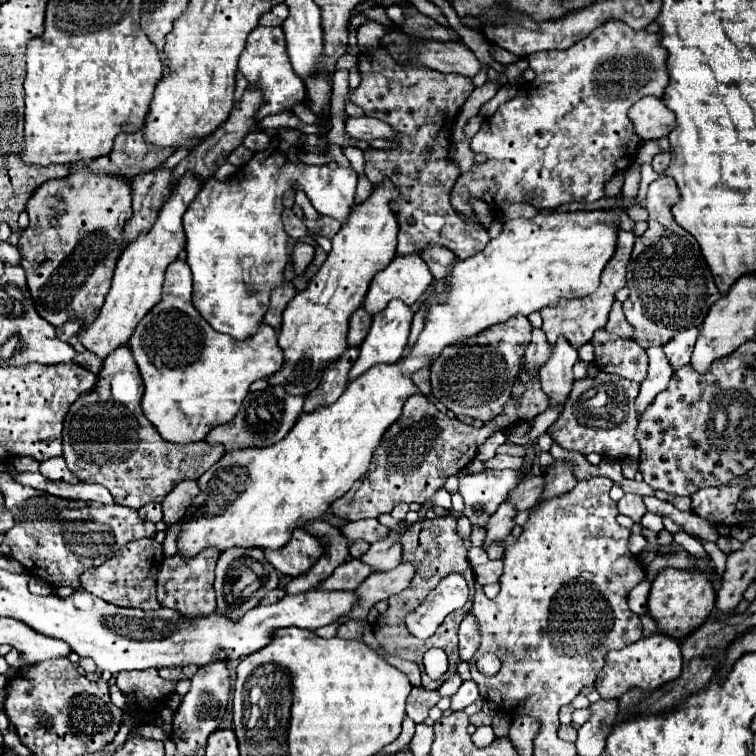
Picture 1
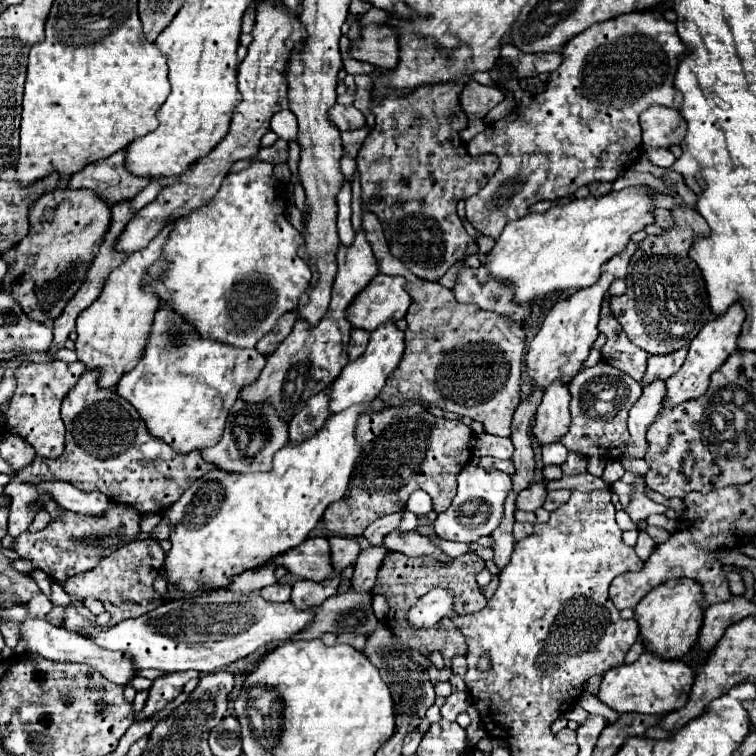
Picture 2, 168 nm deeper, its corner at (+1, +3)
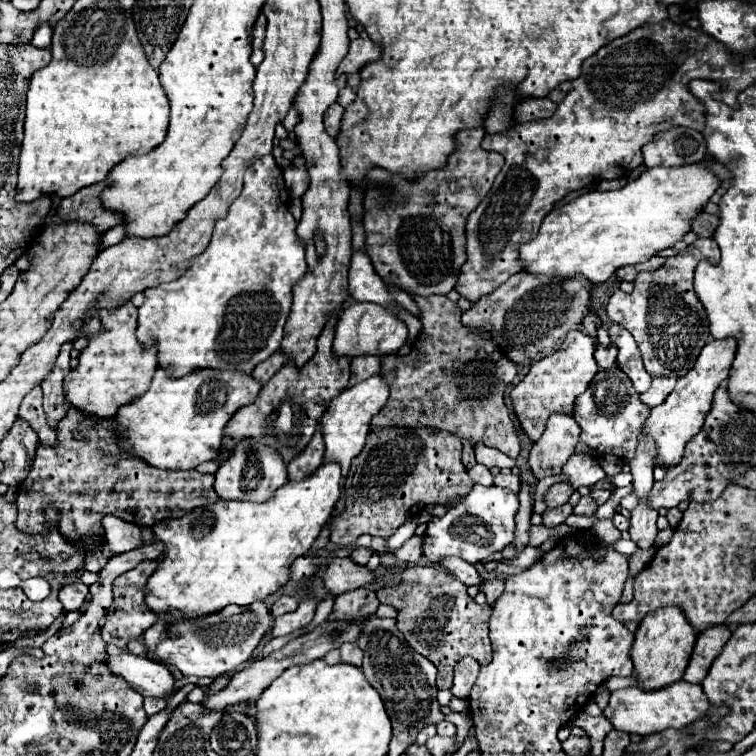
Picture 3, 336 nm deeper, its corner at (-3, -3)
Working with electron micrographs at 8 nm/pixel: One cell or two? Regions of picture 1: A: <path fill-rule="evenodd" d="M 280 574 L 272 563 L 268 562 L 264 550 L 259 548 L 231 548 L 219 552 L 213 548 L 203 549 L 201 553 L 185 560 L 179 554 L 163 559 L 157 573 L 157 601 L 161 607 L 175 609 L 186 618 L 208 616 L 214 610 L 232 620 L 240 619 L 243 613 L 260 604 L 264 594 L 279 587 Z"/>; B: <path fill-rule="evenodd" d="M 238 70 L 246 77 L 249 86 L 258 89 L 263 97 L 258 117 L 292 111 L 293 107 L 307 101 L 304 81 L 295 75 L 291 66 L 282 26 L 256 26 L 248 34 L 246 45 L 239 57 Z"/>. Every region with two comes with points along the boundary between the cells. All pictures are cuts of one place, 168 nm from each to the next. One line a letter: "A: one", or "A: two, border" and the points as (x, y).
A: two, border (221, 552), (214, 567), (214, 582), (212, 584), (217, 609)
B: one

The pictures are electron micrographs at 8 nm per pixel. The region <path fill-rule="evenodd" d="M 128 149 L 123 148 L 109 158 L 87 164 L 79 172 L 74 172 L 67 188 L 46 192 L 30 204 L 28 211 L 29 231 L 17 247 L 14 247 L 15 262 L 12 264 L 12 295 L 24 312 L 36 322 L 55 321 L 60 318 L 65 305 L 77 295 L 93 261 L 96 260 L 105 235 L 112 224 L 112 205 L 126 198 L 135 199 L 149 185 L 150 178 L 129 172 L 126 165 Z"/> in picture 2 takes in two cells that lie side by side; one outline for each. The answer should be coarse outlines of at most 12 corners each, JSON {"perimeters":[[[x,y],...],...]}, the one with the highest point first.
{"perimeters":[[[128,149],[74,172],[68,188],[110,204],[135,199],[150,178],[129,172]],[[92,189],[30,204],[12,295],[55,321],[86,282],[111,227]]]}

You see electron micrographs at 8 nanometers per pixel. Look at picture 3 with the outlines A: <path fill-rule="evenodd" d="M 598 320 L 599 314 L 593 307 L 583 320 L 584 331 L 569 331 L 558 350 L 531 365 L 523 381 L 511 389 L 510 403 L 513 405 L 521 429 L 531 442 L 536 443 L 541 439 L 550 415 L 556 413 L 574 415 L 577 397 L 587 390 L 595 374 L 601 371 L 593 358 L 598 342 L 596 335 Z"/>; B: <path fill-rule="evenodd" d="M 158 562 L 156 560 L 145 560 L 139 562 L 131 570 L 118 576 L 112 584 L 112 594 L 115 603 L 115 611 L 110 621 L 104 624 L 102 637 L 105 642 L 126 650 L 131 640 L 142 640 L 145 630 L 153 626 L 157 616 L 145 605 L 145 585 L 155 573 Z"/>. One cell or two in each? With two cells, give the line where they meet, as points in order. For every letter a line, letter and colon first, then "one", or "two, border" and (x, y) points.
A: one
B: one

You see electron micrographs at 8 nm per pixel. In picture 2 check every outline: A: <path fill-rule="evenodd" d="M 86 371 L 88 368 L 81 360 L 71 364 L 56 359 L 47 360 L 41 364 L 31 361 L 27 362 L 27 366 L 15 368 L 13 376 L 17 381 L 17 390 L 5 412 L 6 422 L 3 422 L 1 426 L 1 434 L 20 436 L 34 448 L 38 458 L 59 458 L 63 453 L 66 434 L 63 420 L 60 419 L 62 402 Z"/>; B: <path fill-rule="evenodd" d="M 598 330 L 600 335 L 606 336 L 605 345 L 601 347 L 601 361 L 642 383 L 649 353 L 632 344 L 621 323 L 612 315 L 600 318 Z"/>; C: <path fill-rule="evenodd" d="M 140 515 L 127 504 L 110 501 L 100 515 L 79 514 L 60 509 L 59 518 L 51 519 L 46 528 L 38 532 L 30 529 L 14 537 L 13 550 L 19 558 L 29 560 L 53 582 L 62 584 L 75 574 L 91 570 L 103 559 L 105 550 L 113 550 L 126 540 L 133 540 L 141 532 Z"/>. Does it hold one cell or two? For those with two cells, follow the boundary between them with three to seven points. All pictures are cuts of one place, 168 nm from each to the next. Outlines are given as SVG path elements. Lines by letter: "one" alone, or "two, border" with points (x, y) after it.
A: one
B: one
C: one

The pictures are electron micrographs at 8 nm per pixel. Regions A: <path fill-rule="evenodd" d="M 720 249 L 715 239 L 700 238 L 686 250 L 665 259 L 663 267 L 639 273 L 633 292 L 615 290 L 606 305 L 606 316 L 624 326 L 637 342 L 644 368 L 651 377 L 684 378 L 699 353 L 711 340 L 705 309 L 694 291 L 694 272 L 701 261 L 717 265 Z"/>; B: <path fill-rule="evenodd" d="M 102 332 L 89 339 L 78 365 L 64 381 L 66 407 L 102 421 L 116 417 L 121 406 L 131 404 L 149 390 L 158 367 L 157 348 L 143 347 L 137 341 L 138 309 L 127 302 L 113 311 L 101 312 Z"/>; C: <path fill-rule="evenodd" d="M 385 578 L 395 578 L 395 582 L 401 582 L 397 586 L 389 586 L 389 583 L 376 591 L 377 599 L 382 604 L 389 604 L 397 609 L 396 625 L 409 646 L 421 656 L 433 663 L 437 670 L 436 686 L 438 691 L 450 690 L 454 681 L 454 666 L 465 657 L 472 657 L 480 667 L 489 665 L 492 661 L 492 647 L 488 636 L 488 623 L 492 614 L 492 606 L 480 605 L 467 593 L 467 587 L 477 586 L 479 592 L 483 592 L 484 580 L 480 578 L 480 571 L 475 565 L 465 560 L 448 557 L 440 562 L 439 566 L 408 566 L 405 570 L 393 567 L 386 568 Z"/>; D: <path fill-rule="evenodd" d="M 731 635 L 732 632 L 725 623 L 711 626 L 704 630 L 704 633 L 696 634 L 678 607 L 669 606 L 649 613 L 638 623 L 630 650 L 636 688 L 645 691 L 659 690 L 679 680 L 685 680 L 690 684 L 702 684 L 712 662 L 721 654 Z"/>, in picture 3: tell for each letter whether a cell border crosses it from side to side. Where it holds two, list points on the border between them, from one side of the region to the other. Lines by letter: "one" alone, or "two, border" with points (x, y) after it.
A: one
B: one
C: two, border (439, 566), (452, 573), (468, 586)
D: two, border (698, 635), (695, 638), (682, 679)

